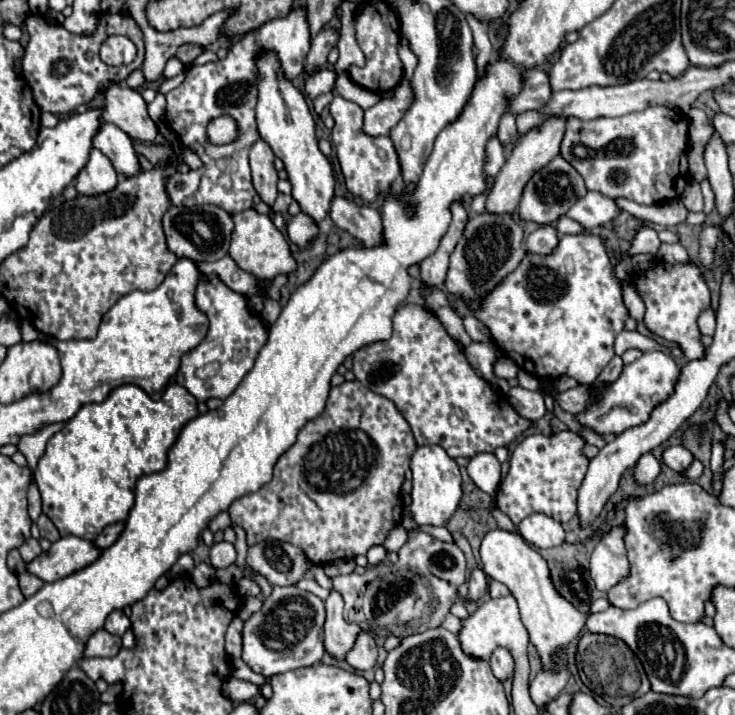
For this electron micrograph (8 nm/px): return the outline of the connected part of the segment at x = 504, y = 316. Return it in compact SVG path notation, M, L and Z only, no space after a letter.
M566 234L552 254L526 254L518 268L488 294L482 310L474 312L474 316L488 326L496 346L522 370L532 372L540 380L572 376L580 384L590 384L612 360L614 338L624 330L628 310L622 304L622 288L614 278L610 250L604 242L592 234Z

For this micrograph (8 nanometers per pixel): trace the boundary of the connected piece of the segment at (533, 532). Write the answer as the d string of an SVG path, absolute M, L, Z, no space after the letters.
M534 512L518 524L518 532L524 540L536 548L554 548L564 542L564 530L560 522L544 516L542 512Z

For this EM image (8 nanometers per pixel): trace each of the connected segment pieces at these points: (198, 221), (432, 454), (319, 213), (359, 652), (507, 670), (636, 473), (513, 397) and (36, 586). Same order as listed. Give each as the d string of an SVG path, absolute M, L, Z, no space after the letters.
M202 204L202 206L192 206L192 208L170 206L168 212L164 214L166 242L168 242L168 248L178 258L190 258L196 262L200 262L200 260L216 262L216 260L224 258L230 248L232 230L234 230L232 216L214 204Z
M418 446L412 454L412 502L406 506L404 516L412 518L418 526L444 526L456 512L462 496L462 478L458 464L440 446Z
M262 54L256 64L262 78L258 82L256 106L260 138L272 148L274 156L284 162L288 180L292 184L292 198L300 204L302 212L314 220L314 224L320 224L328 216L330 202L334 196L334 172L328 158L318 148L318 140L314 136L314 118L300 90L292 86L292 82L284 80L274 54Z
M360 632L354 648L346 654L346 662L354 668L354 670L372 670L376 666L376 656L378 656L378 648L374 644L372 634L368 632Z
M496 648L492 658L490 658L490 666L492 666L492 672L494 676L504 682L508 678L512 678L514 674L514 660L510 656L510 652L506 648Z
M644 454L632 468L632 478L638 486L652 484L660 474L660 462L654 458L654 454Z
M510 388L508 392L508 402L512 404L512 408L516 408L516 412L520 412L520 416L536 422L538 418L542 418L546 414L546 406L544 406L544 398L538 392L528 392L526 388Z
M22 572L22 574L18 574L18 578L20 578L20 588L22 588L22 594L28 598L28 596L32 596L32 594L36 594L40 588L42 588L42 580L38 578L38 576L32 576L30 572Z

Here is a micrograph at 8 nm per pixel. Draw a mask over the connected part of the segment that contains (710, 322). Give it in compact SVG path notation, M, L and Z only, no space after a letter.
M712 308L700 314L700 318L698 318L698 328L700 328L700 332L702 332L704 336L712 336L712 334L714 334L714 328L716 328L716 314L714 314Z

